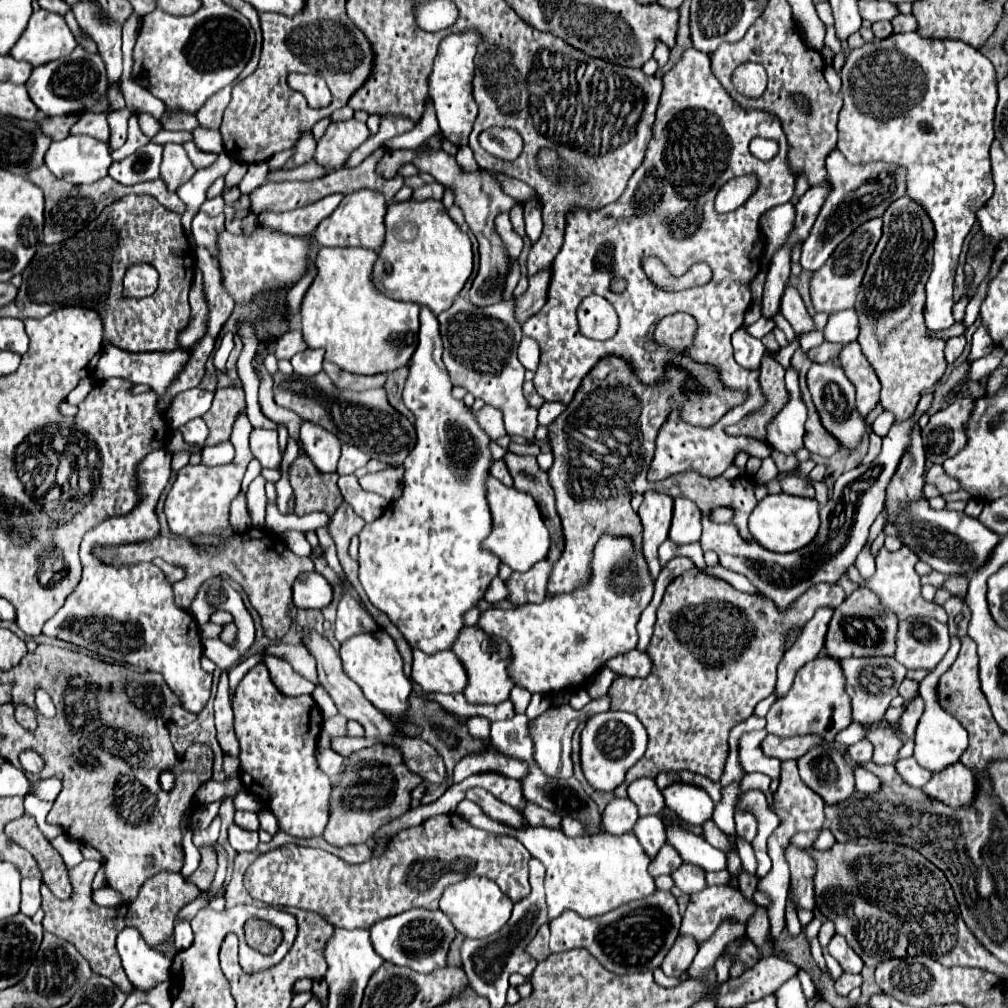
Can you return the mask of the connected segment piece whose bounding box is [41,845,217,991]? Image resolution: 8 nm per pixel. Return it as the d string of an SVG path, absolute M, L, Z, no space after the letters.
M213 845L203 847L199 851L201 851L201 863L195 869L195 873L191 873L187 879L181 873L159 871L157 875L149 877L143 883L135 901L125 903L121 907L99 907L97 903L91 901L91 885L101 863L95 860L83 860L83 863L79 863L77 867L69 869L73 893L67 901L57 899L53 893L43 893L43 905L41 905L45 911L43 929L49 933L55 933L57 937L71 941L79 949L79 953L83 953L83 957L87 957L95 975L107 977L119 989L129 991L131 981L127 979L127 975L123 971L119 953L115 949L115 937L127 925L135 925L149 945L157 945L157 943L165 941L167 937L171 937L175 915L181 911L183 905L187 905L189 901L193 901L199 895L199 889L209 889L209 885L213 883L215 871L217 871L217 855L215 855Z

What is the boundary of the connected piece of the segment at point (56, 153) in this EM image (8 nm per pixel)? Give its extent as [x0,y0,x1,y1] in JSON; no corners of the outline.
[45,135,113,185]

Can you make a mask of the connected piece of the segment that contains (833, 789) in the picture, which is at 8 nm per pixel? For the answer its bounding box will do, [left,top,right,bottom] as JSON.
[797,745,855,805]

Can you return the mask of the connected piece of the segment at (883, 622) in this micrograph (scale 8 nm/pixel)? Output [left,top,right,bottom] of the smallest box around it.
[825,589,897,657]

